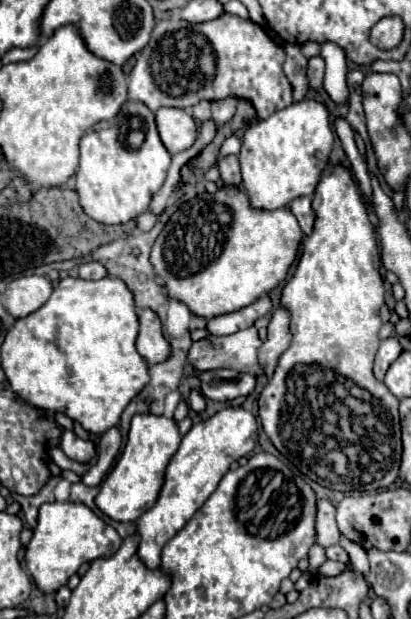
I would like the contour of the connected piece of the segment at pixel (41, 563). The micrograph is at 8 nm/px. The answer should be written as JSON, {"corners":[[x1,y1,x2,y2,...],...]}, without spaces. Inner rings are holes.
{"corners":[[45,503,39,509,37,527,33,529,33,537,27,545,25,569,31,573,37,589,49,595,67,585,69,577,75,575,85,561,109,557,117,551,119,545,121,537,117,531,99,519,89,507,81,503]]}

